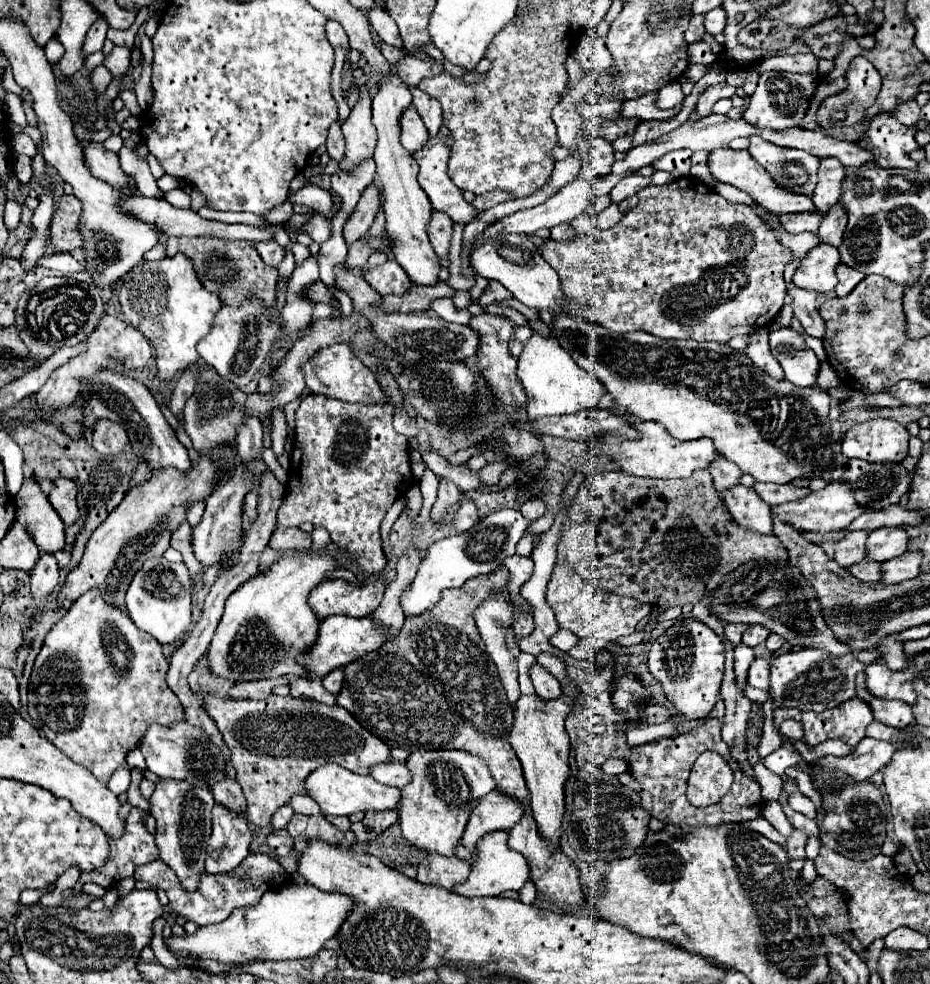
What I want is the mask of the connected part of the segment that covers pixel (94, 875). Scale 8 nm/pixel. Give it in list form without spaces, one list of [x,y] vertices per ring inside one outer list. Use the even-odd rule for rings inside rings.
[[[133,807],[133,809],[131,809],[131,813],[129,813],[129,817],[127,817],[127,823],[125,823],[123,835],[121,835],[119,839],[109,839],[111,855],[109,855],[107,863],[105,863],[103,867],[95,869],[95,871],[83,871],[81,877],[79,877],[79,881],[77,881],[75,887],[73,887],[73,893],[75,893],[75,895],[81,895],[81,887],[83,887],[85,883],[97,883],[97,885],[101,885],[101,887],[113,887],[113,885],[117,885],[117,881],[121,881],[121,879],[125,879],[125,877],[131,877],[133,871],[135,871],[135,867],[145,865],[145,863],[151,863],[151,861],[155,861],[155,859],[159,857],[159,849],[155,847],[155,837],[153,837],[153,835],[147,831],[147,827],[145,827],[147,815],[149,815],[149,813],[143,811],[143,809],[139,809],[139,807]]]

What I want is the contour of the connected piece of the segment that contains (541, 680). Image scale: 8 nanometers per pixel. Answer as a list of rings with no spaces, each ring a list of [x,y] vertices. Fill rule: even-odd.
[[[535,663],[535,665],[531,667],[529,675],[531,675],[533,687],[535,687],[535,691],[537,691],[539,697],[543,697],[543,699],[557,699],[557,697],[561,695],[561,685],[559,685],[559,681],[557,681],[549,671],[545,671],[541,665]]]

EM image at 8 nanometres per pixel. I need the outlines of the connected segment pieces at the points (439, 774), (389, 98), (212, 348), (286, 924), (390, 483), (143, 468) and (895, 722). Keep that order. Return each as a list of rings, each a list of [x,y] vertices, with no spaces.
[[[415,751],[405,765],[411,771],[411,783],[401,791],[403,803],[399,805],[399,825],[403,837],[429,853],[453,855],[473,807],[495,789],[487,765],[465,751]]]
[[[393,75],[389,81],[385,81],[377,95],[373,97],[373,125],[377,127],[377,145],[375,145],[375,163],[377,163],[377,183],[383,189],[385,197],[385,235],[389,241],[389,249],[395,257],[395,261],[405,269],[413,285],[434,285],[438,280],[441,263],[435,251],[431,251],[431,241],[427,235],[427,223],[431,221],[433,207],[425,195],[425,191],[417,183],[417,171],[419,165],[415,163],[413,155],[403,149],[401,145],[401,127],[399,119],[403,111],[411,105],[411,93],[407,85]]]
[[[247,299],[243,307],[221,307],[221,311],[217,311],[213,327],[209,335],[197,343],[197,351],[201,359],[211,365],[223,379],[235,383],[237,387],[245,387],[265,363],[279,333],[281,323],[271,323],[265,317],[263,303],[259,303],[259,299]]]
[[[293,883],[279,889],[267,891],[261,901],[253,907],[239,907],[231,911],[231,915],[223,923],[205,925],[199,927],[193,935],[183,937],[171,937],[169,945],[177,953],[189,953],[191,961],[187,965],[195,965],[197,959],[215,959],[221,963],[249,963],[253,959],[305,959],[311,955],[317,955],[317,951],[323,949],[325,941],[335,937],[339,933],[339,927],[343,919],[351,915],[351,907],[355,907],[355,899],[343,893],[325,893],[309,883]]]
[[[307,395],[295,411],[295,421],[297,427],[291,451],[289,483],[277,513],[277,523],[283,527],[299,527],[305,521],[321,525],[329,531],[331,539],[339,547],[347,549],[349,555],[359,561],[365,573],[381,573],[387,565],[387,559],[381,549],[379,525],[393,501],[405,495],[413,483],[407,437],[399,435],[391,425],[393,407],[387,403],[361,405],[331,399],[325,395]]]
[[[143,459],[139,461],[139,467],[137,467],[137,471],[135,471],[135,475],[133,475],[133,485],[139,485],[139,483],[145,483],[149,477],[153,475],[153,471],[151,471],[151,467],[147,467],[147,463],[143,463]]]
[[[861,689],[857,691],[857,695],[873,707],[873,715],[875,715],[877,721],[881,721],[889,727],[895,727],[895,729],[903,729],[903,727],[913,723],[913,713],[911,713],[911,707],[907,703],[903,703],[903,701],[885,701],[885,699],[875,699],[875,697],[871,699]]]

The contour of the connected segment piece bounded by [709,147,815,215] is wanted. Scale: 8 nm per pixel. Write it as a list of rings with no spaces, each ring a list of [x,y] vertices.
[[[719,147],[715,151],[709,153],[709,169],[713,173],[715,179],[735,185],[737,189],[749,193],[763,209],[771,211],[771,213],[801,213],[801,211],[815,211],[815,205],[811,201],[811,197],[807,195],[795,195],[789,191],[783,191],[781,187],[777,187],[773,183],[773,179],[769,177],[769,173],[755,161],[751,159],[751,155],[747,151],[735,151],[731,147]]]

